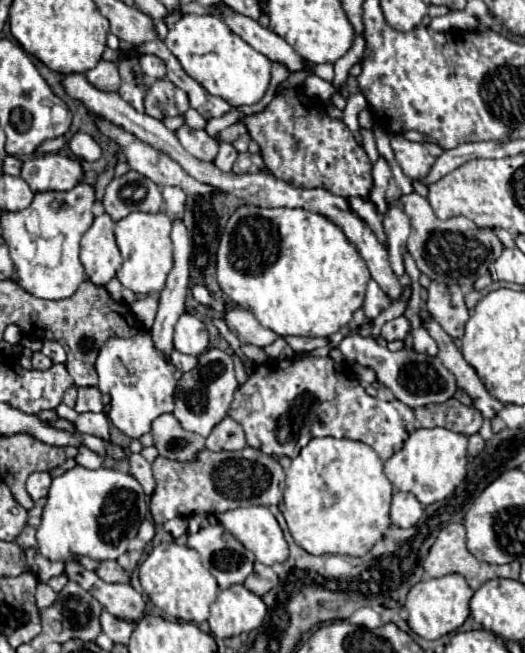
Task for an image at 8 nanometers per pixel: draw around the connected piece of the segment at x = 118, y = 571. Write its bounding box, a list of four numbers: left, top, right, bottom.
[98,560,128,582]

